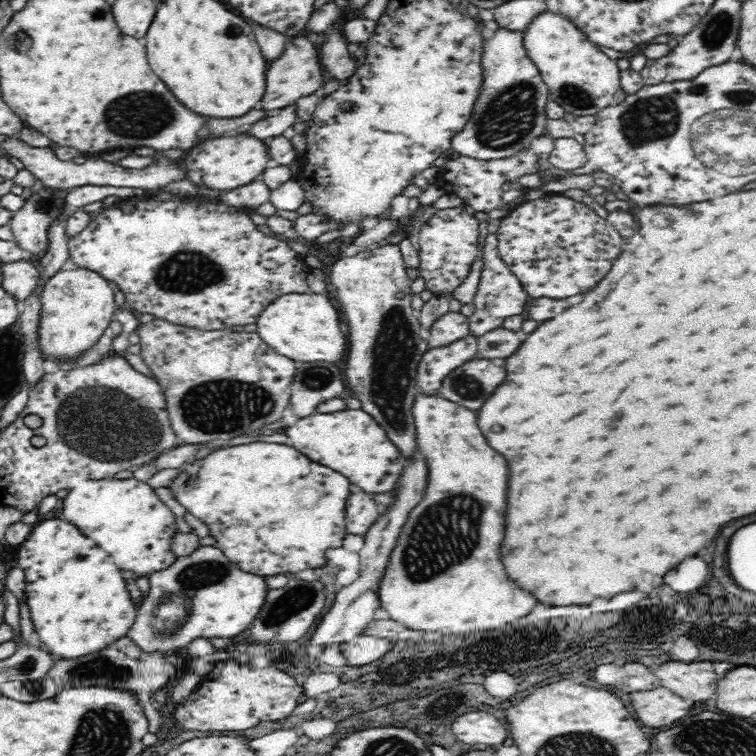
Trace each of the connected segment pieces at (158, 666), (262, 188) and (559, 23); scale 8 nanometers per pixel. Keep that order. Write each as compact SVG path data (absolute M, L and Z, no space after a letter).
M127 636L115 640L105 649L78 658L78 660L56 660L47 674L60 690L84 686L106 686L131 690L139 698L145 715L148 717L148 733L156 734L162 726L163 715L152 706L152 692L168 684L170 678L176 674L176 668L172 664L166 664L164 653L144 653Z
M260 180L251 181L248 185L223 191L219 200L227 205L243 210L256 210L271 197L271 190Z
M544 10L536 14L522 38L526 54L540 71L548 87L548 98L558 103L566 113L575 116L596 115L613 104L614 94L621 89L621 70L617 61L590 42L583 30L561 12Z

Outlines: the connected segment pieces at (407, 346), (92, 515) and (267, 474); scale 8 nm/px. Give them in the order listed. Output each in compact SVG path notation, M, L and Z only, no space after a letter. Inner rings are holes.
M390 244L378 248L366 248L365 252L352 257L341 257L331 269L330 282L336 288L336 298L342 310L341 322L346 334L346 384L348 390L360 401L360 408L368 413L386 431L386 436L394 443L396 449L404 455L406 462L414 458L417 452L417 432L411 411L414 396L420 391L417 384L417 368L422 354L430 348L420 337L418 312L410 305L412 279L402 259L399 246Z
M86 479L69 489L63 498L62 519L72 522L92 538L102 550L114 556L122 570L136 572L138 576L150 575L168 568L177 557L170 552L172 536L178 521L168 506L164 505L146 481L129 479Z
M252 442L252 444L240 444L240 446L230 446L224 450L216 450L212 454L208 454L206 458L202 458L196 464L190 466L180 466L176 477L172 478L167 488L170 489L172 496L196 518L200 518L207 526L208 535L213 536L214 546L226 557L228 560L236 563L240 570L246 573L255 574L256 576L276 576L277 574L294 574L306 568L320 569L327 562L326 551L329 548L340 548L342 546L344 537L347 533L347 526L345 523L345 508L347 505L348 494L350 490L350 481L343 474L335 470L328 470L328 466L322 466L318 462L312 462L310 458L304 458L304 454L300 454L298 450L294 450L292 446L286 444L274 444L266 442Z

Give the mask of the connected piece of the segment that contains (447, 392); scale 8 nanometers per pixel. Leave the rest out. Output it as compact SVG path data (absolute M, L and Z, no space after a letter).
M476 356L448 372L438 393L470 410L478 410L488 394L504 382L504 374L502 366L494 366L490 359Z

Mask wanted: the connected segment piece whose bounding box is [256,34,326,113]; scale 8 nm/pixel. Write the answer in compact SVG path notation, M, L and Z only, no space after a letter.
M304 34L288 38L280 58L270 62L266 73L266 92L256 108L275 113L278 109L294 104L303 96L318 93L325 79L326 74L321 66L317 46L310 42Z

